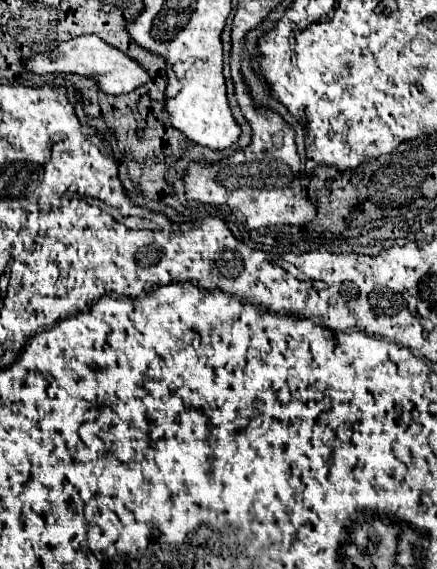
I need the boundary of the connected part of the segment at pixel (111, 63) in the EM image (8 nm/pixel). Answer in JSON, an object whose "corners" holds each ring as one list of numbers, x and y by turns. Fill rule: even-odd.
{"corners":[[87,34,87,36,79,36,67,42,61,42,55,50,51,50,49,54,35,54,31,58,25,60,25,70,33,72,33,74,79,74,83,78,91,78,99,92,105,94,125,94,135,90,137,86,145,84,147,72,141,70,141,66,137,62,133,62,129,56,121,54,119,50,113,50,113,46,101,42,101,38]]}

